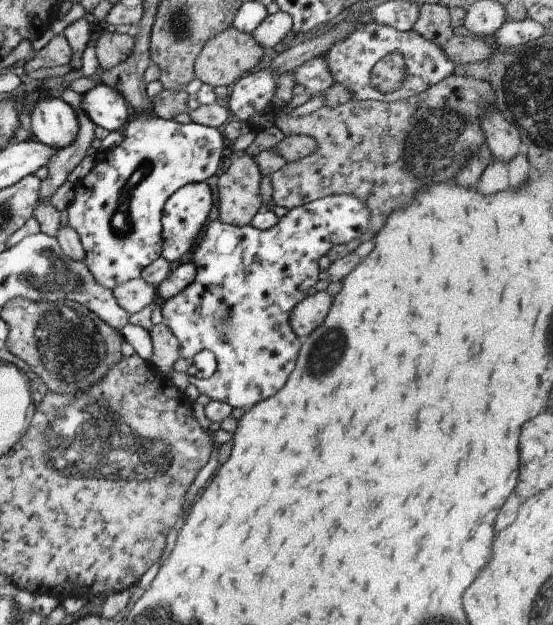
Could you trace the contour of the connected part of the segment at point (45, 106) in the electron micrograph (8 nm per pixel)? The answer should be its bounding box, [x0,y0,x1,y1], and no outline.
[29,93,79,150]

